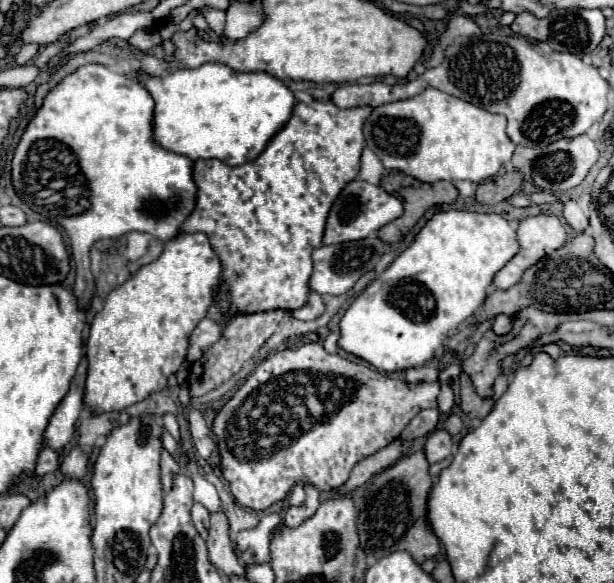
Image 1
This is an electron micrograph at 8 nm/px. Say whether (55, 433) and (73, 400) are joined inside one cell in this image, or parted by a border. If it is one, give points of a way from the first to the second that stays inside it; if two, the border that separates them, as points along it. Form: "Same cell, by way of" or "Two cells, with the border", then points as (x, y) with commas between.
Same cell, by way of (56, 433)

